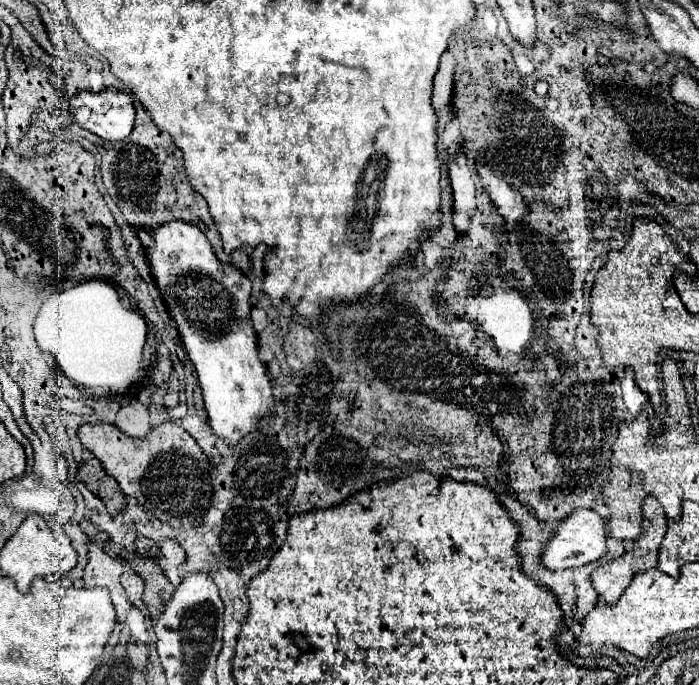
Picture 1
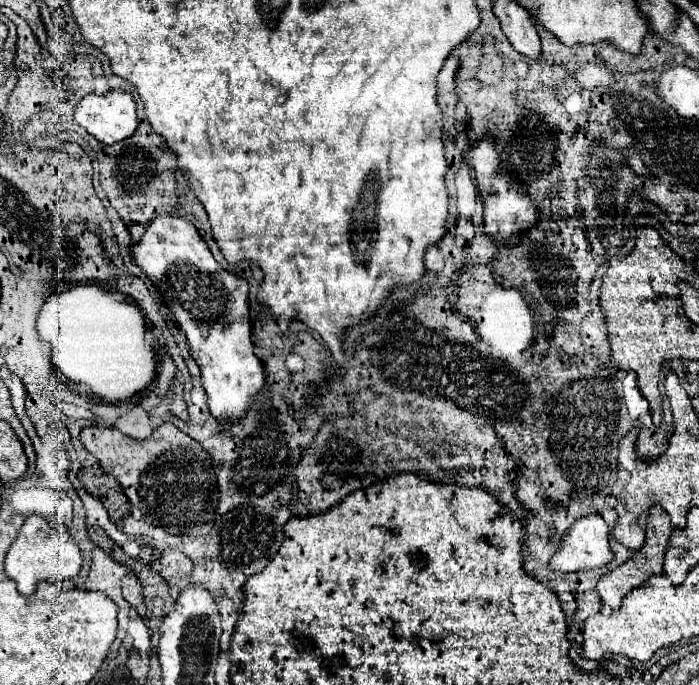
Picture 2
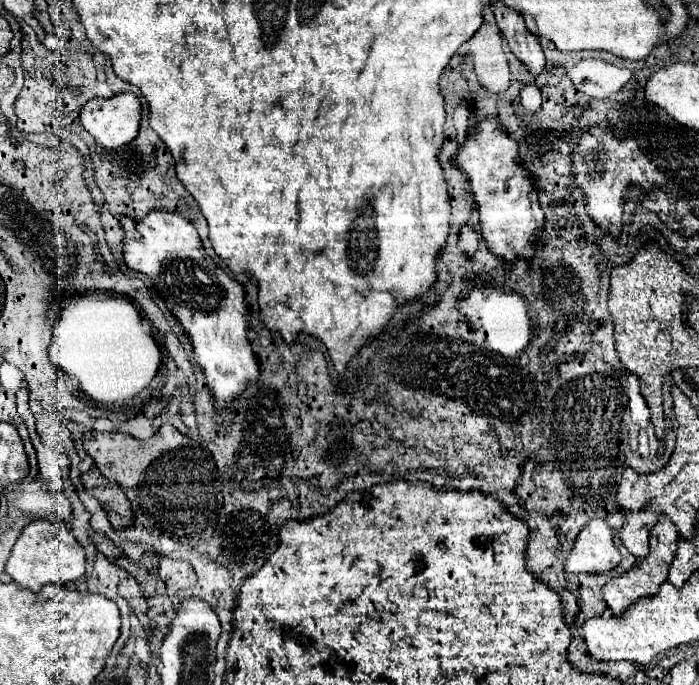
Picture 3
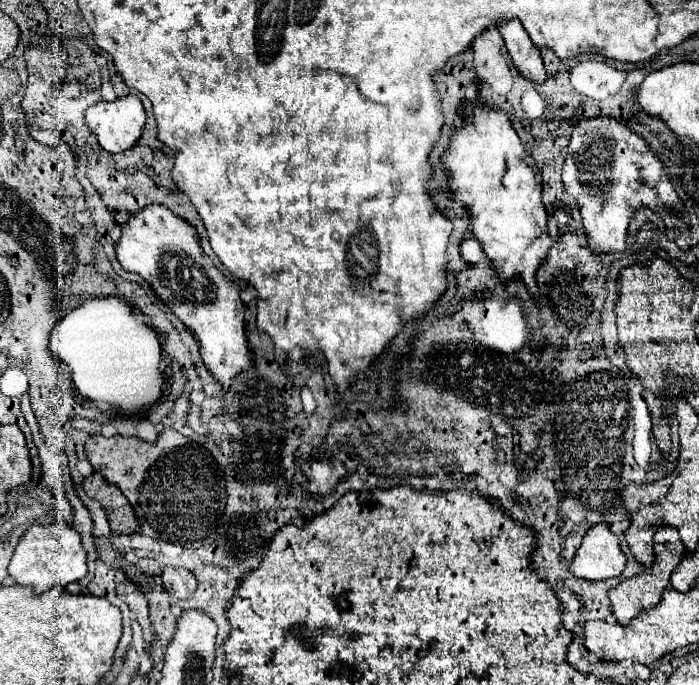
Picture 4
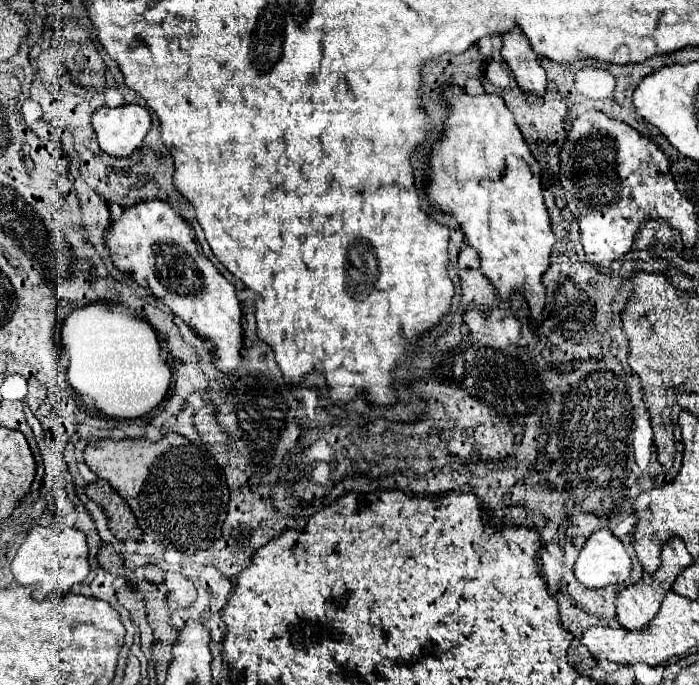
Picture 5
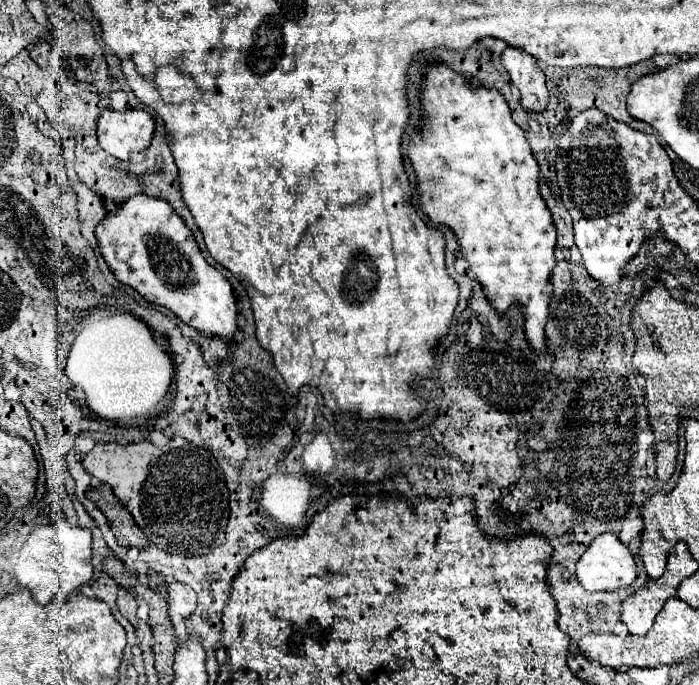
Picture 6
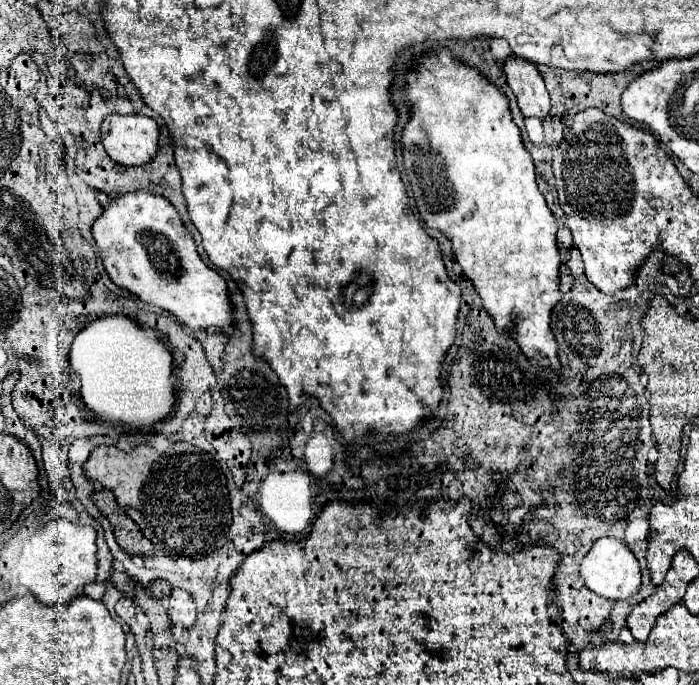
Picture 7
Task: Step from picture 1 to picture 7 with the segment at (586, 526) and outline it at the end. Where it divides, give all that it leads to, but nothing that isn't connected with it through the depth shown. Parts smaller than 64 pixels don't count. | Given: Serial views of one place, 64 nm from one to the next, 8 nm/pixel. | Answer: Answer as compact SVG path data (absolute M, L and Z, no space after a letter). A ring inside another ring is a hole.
M600 538L596 544L590 548L590 552L584 556L580 564L580 574L586 580L588 590L594 594L616 602L616 600L628 600L630 596L638 594L642 588L642 576L640 576L640 566L634 554L626 544L622 544L616 538Z

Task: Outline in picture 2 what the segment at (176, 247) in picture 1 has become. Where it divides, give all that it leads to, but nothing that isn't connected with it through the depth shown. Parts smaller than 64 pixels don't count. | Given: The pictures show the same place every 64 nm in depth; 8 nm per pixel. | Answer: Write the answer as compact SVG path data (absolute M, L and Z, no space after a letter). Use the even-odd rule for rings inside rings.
M156 216L156 220L148 222L148 226L144 226L142 240L130 248L130 256L154 282L162 294L164 304L174 312L180 330L186 334L190 354L202 372L202 386L208 394L210 412L222 422L228 422L230 416L244 416L246 408L254 402L254 396L266 388L264 366L256 358L254 344L250 340L252 326L248 308L248 282L236 274L226 272L210 254L196 226L178 216Z

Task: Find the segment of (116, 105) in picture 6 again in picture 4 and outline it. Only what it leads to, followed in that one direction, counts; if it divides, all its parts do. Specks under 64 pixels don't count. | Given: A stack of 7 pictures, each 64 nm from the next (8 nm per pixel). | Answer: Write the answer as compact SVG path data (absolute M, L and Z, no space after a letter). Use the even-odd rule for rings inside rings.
M122 78L122 82L118 82L118 84L100 84L100 92L102 96L102 100L104 101L113 101L115 100L118 96L116 95L116 90L120 92L122 88L129 88L131 90L136 89L136 88L130 88L130 86L126 86L126 82L124 82L124 78ZM124 84L124 86L122 86Z

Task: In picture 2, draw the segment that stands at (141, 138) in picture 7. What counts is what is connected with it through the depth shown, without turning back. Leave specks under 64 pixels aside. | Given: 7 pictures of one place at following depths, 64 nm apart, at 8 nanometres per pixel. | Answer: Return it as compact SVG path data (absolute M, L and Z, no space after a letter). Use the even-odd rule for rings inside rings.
M114 90L106 96L88 94L76 106L74 118L84 130L106 146L130 138L138 126L134 96L122 90Z

